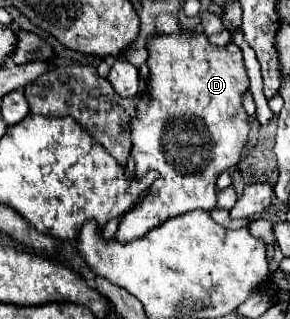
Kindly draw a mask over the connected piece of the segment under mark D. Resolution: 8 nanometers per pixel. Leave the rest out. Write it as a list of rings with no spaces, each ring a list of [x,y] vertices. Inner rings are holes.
[[[178,31],[174,35],[152,37],[148,51],[148,93],[152,99],[142,99],[136,119],[132,119],[132,157],[136,161],[136,177],[142,177],[150,169],[158,171],[160,177],[150,185],[148,195],[122,217],[114,235],[120,243],[144,237],[174,215],[192,209],[214,209],[216,179],[240,161],[250,129],[248,113],[240,103],[242,93],[248,89],[248,75],[238,45],[216,47],[206,35],[192,39]]]

